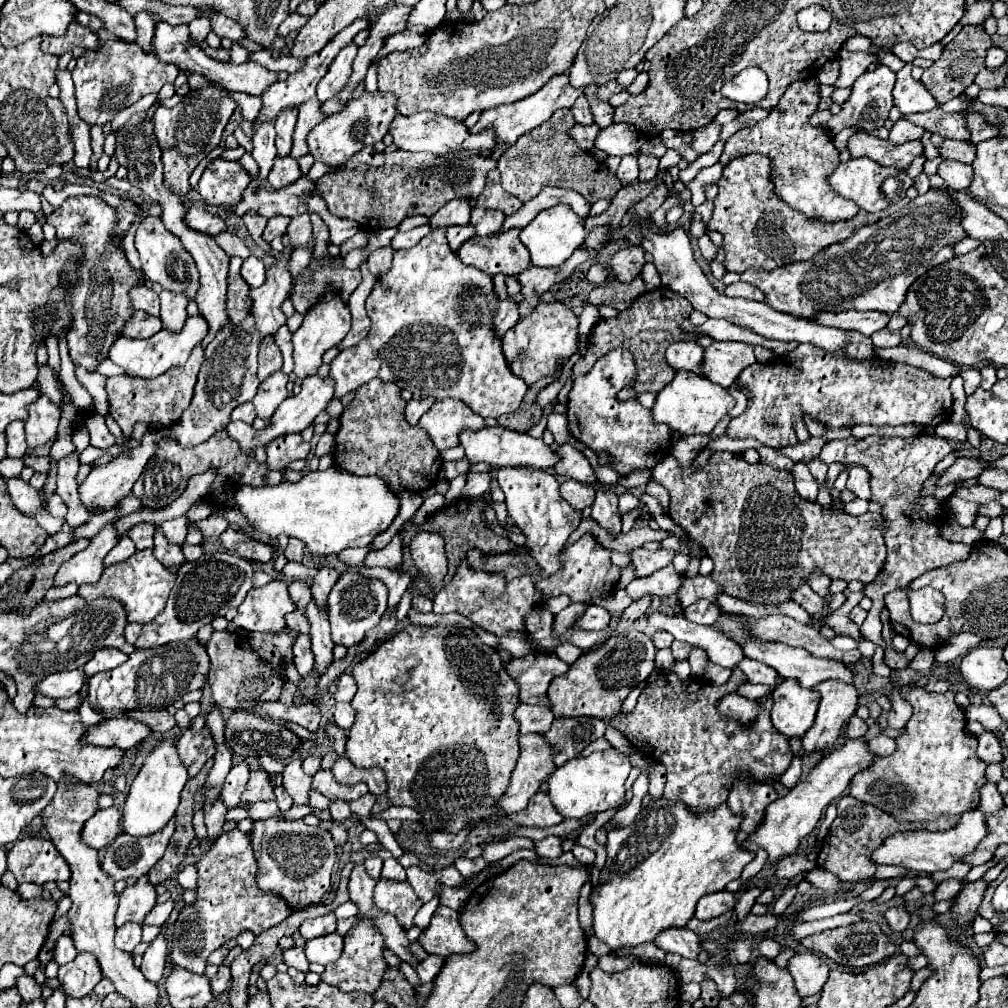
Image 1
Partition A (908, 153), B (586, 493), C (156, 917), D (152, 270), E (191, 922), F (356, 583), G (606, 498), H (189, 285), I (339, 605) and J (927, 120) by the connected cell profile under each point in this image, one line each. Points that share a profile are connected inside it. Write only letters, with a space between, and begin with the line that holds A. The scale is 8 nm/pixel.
A
B
C
D H
E
F I
G
J

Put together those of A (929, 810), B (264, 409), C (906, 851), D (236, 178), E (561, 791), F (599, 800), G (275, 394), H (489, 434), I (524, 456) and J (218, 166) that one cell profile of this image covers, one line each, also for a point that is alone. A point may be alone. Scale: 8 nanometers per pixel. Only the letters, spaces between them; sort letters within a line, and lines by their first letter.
A
B G
C
D J
E F
H I

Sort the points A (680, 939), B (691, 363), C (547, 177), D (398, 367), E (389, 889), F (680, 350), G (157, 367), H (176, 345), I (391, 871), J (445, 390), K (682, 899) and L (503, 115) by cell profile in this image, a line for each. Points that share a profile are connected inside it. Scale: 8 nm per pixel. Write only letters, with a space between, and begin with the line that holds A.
A
B F
C
D J
E
G H
I
K
L

